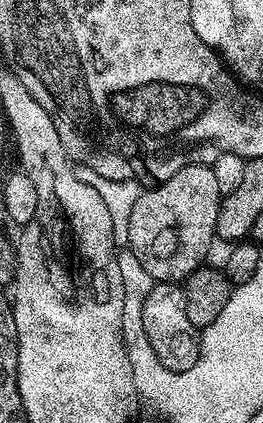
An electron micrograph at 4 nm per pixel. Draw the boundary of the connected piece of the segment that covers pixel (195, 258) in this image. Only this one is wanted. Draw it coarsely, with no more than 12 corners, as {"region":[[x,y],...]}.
{"region":[[191,165],[145,188],[127,244],[153,282],[205,264],[221,194]]}

